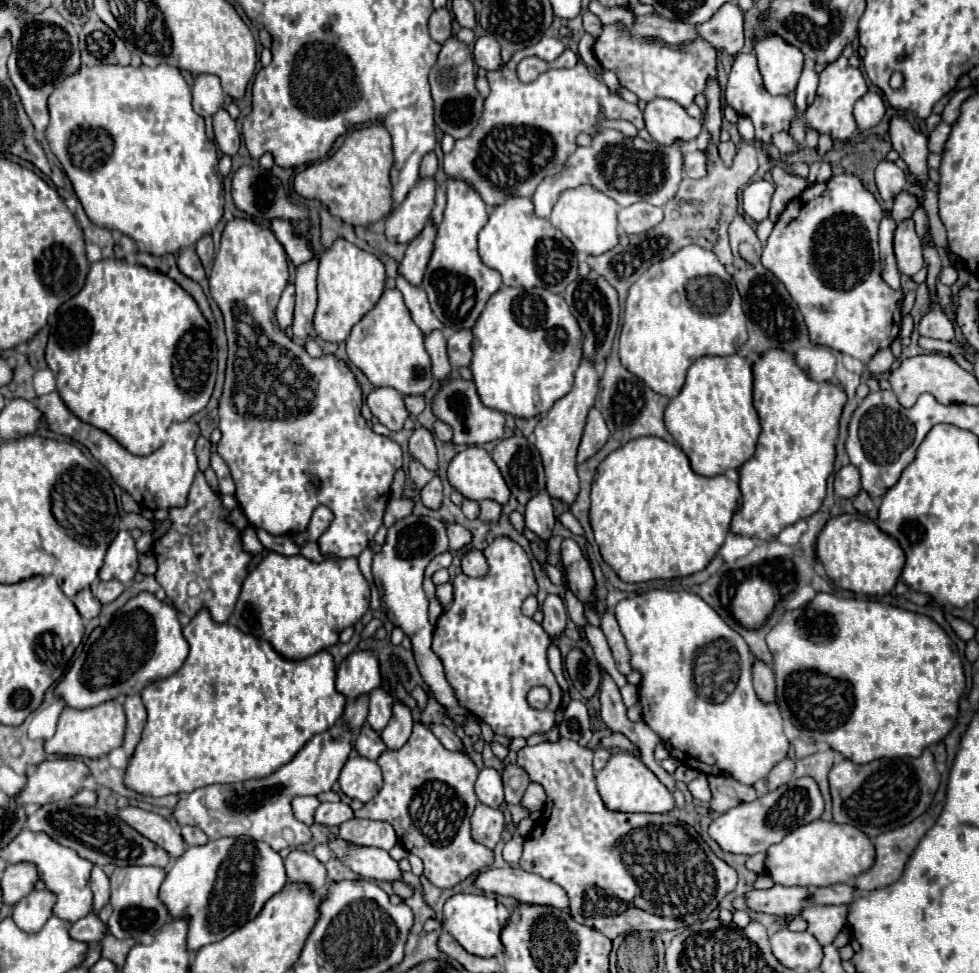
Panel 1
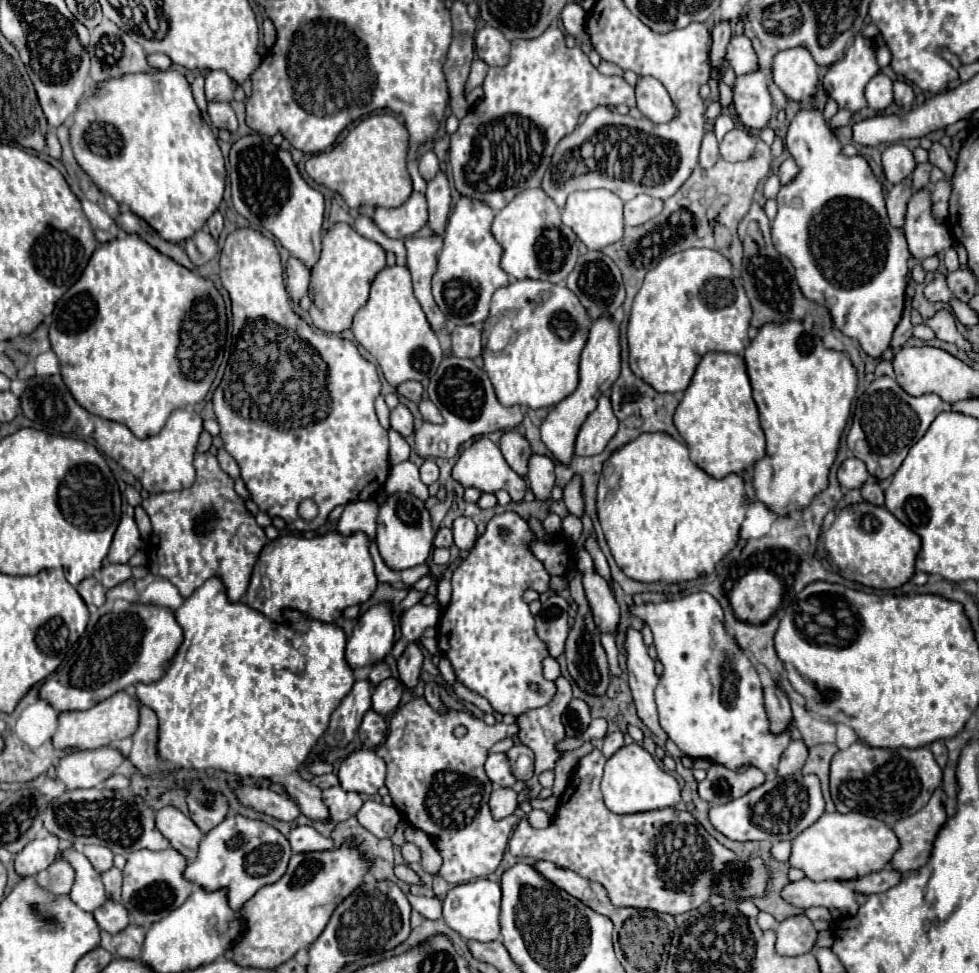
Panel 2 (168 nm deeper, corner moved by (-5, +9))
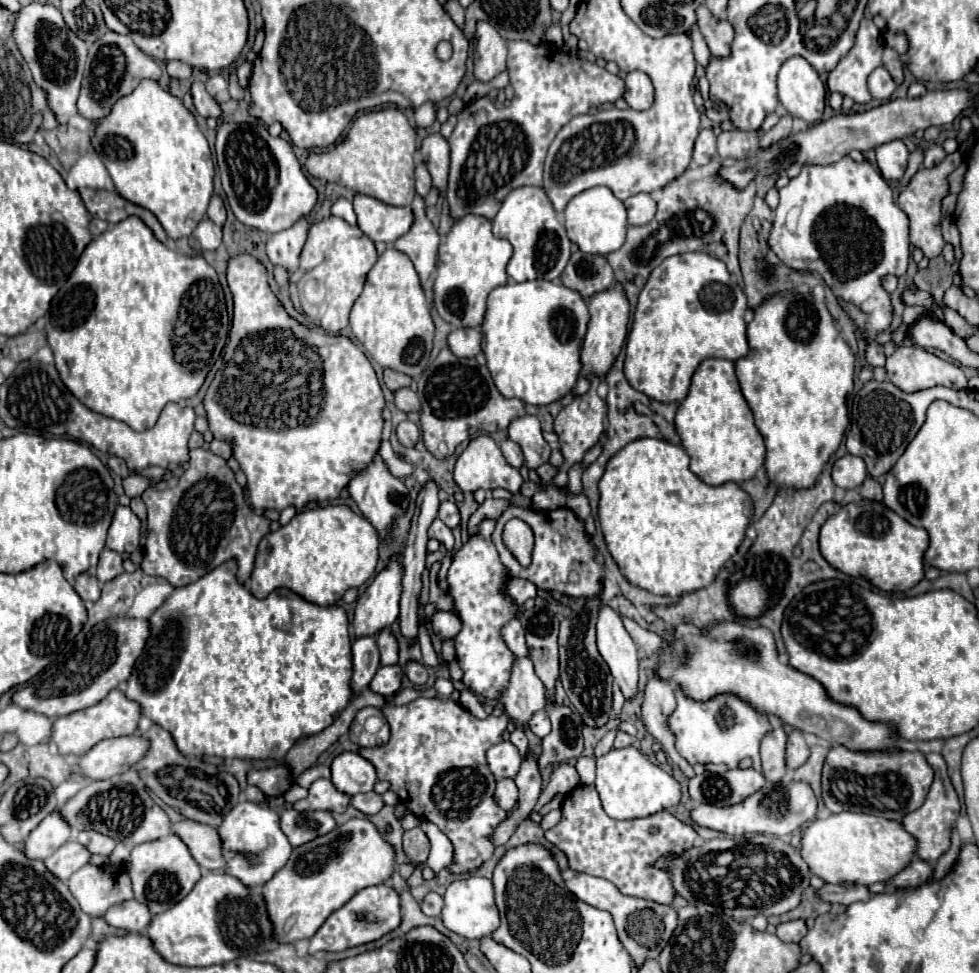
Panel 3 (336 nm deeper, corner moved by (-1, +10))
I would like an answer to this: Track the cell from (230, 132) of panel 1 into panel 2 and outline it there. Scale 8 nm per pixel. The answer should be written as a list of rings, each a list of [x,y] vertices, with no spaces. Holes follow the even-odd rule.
[[[211,102],[209,104],[209,118],[211,124],[229,132],[237,132],[237,116],[227,102]]]

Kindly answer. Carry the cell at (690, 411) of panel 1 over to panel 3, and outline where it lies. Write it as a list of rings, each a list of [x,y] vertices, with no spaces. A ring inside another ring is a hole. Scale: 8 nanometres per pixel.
[[[705,359],[697,367],[697,371],[693,375],[693,383],[689,387],[689,393],[681,401],[679,411],[675,415],[675,429],[681,437],[685,451],[691,457],[691,471],[707,485],[723,485],[729,481],[743,483],[747,479],[753,479],[755,473],[763,467],[765,443],[753,423],[753,413],[751,413],[751,409],[741,393],[741,387],[737,383],[735,365],[727,359]]]

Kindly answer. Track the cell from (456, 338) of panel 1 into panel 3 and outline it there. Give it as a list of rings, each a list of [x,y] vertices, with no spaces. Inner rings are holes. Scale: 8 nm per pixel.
[[[463,327],[449,333],[449,349],[457,357],[475,357],[481,351],[481,329]]]

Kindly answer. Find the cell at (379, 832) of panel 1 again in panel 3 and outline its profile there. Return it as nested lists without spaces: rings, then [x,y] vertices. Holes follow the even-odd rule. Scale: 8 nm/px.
[[[385,791],[385,793],[359,793],[355,797],[351,797],[351,805],[359,811],[363,811],[365,815],[375,815],[381,811],[383,805],[397,805],[397,795],[393,791]]]

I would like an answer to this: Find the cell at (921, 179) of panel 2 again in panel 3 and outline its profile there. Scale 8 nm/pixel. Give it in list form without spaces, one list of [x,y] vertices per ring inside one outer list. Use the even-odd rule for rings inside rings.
[[[933,143],[933,145],[929,145],[929,147],[925,149],[925,161],[923,161],[923,165],[925,165],[925,167],[933,167],[933,165],[941,163],[943,159],[945,159],[943,147],[941,147],[939,143]]]

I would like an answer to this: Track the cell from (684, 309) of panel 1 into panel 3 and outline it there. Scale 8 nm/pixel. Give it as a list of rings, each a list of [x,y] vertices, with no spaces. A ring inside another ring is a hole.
[[[683,253],[667,257],[651,271],[649,281],[639,293],[635,321],[625,345],[625,377],[629,385],[661,403],[683,401],[689,391],[691,377],[701,361],[709,357],[737,361],[749,353],[743,321],[745,309],[747,297],[739,285],[731,281],[731,275],[721,259],[715,259],[707,253]]]

